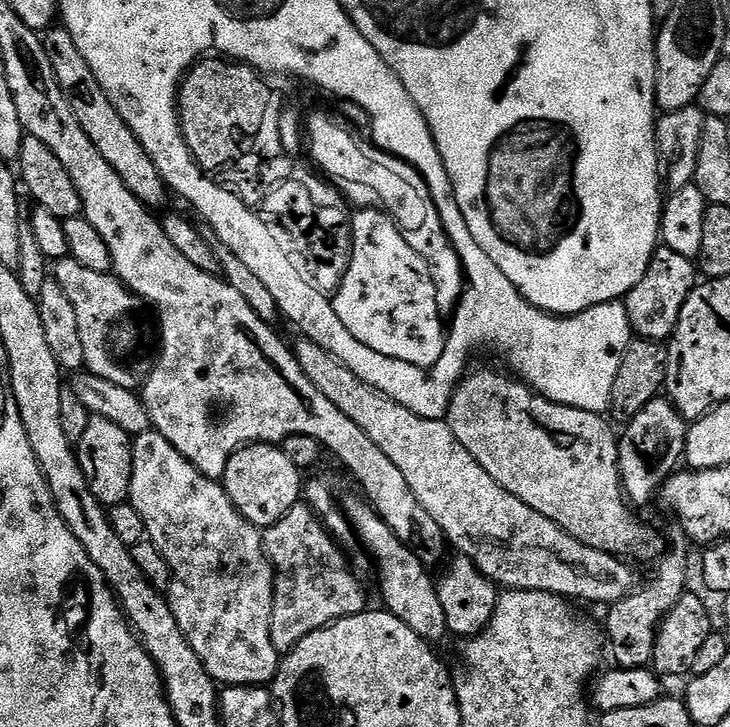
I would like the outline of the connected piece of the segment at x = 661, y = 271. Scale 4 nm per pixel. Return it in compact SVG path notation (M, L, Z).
M657 247L642 282L629 290L622 300L628 311L633 333L642 340L671 340L682 314L682 306L686 306L686 298L690 298L697 283L698 268L693 260L677 254L675 250Z

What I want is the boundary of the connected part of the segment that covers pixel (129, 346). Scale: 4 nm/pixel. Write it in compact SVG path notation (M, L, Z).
M71 258L55 261L54 278L74 305L74 314L78 314L84 368L98 378L106 378L106 382L114 382L114 386L139 389L154 363L154 324L148 321L149 305L115 275L86 270L82 262Z

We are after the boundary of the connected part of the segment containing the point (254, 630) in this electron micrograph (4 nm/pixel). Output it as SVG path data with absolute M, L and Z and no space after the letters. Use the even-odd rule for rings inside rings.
M155 430L146 431L141 436L133 439L132 481L130 482L130 490L128 491L128 500L134 506L134 510L138 510L138 514L142 514L142 522L148 531L147 539L151 540L154 546L158 546L162 558L166 558L166 562L170 566L170 570L172 571L172 584L168 587L166 593L168 605L174 614L174 618L178 622L178 626L182 630L182 634L186 634L186 638L190 642L194 654L198 654L202 666L206 666L208 673L212 675L213 680L220 686L271 685L277 670L280 669L282 653L278 651L270 638L270 614L274 610L274 582L276 581L276 571L272 569L268 555L264 553L264 538L261 529L253 526L246 518L242 518L240 511L230 502L230 498L226 494L224 485L220 480L212 480L206 474L199 472L189 460L182 458L182 454L178 454L178 450L174 450L174 446L170 446L170 442L166 442L166 438L162 438L160 432Z

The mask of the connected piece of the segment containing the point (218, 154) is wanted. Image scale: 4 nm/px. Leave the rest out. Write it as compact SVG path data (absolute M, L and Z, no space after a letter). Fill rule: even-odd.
M204 58L185 73L177 93L177 112L196 165L209 174L235 163L257 134L272 93L255 69L224 58Z

